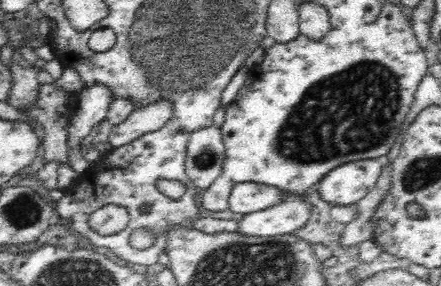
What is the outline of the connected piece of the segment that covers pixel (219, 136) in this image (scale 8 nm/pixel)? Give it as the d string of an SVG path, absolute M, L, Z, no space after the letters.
M213 122L193 129L185 147L185 172L196 189L206 190L223 174L228 157L223 127Z

